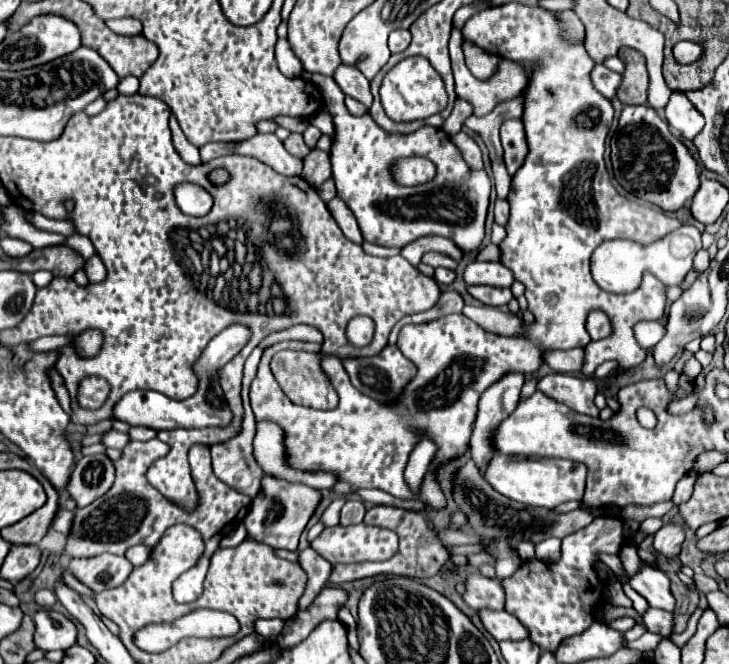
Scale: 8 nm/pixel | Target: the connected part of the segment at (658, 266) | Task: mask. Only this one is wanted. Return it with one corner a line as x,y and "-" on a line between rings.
683,224
665,238
647,246
629,239
605,241
591,256
591,274
603,290
617,294
636,290
641,284
644,272
651,272
667,286
673,286
683,282
693,266
697,250
701,250
701,232
689,224

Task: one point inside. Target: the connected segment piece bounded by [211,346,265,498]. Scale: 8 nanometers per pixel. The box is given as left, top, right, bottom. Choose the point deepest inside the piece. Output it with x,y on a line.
233,462

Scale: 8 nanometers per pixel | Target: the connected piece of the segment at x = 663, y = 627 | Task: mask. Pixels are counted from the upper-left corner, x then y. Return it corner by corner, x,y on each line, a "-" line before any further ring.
649,608
645,612
643,624
647,626
649,632
663,634
663,636
669,636
673,632
673,626
675,626
671,612
663,612
663,610
655,610
655,608

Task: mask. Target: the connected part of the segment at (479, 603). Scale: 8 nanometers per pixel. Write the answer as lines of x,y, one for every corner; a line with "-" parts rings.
469,574
467,582
465,582
467,590
463,594
463,600
469,608
473,610
481,610
481,608
489,608
489,610
503,610
503,588
499,580
491,580
485,578
481,574

